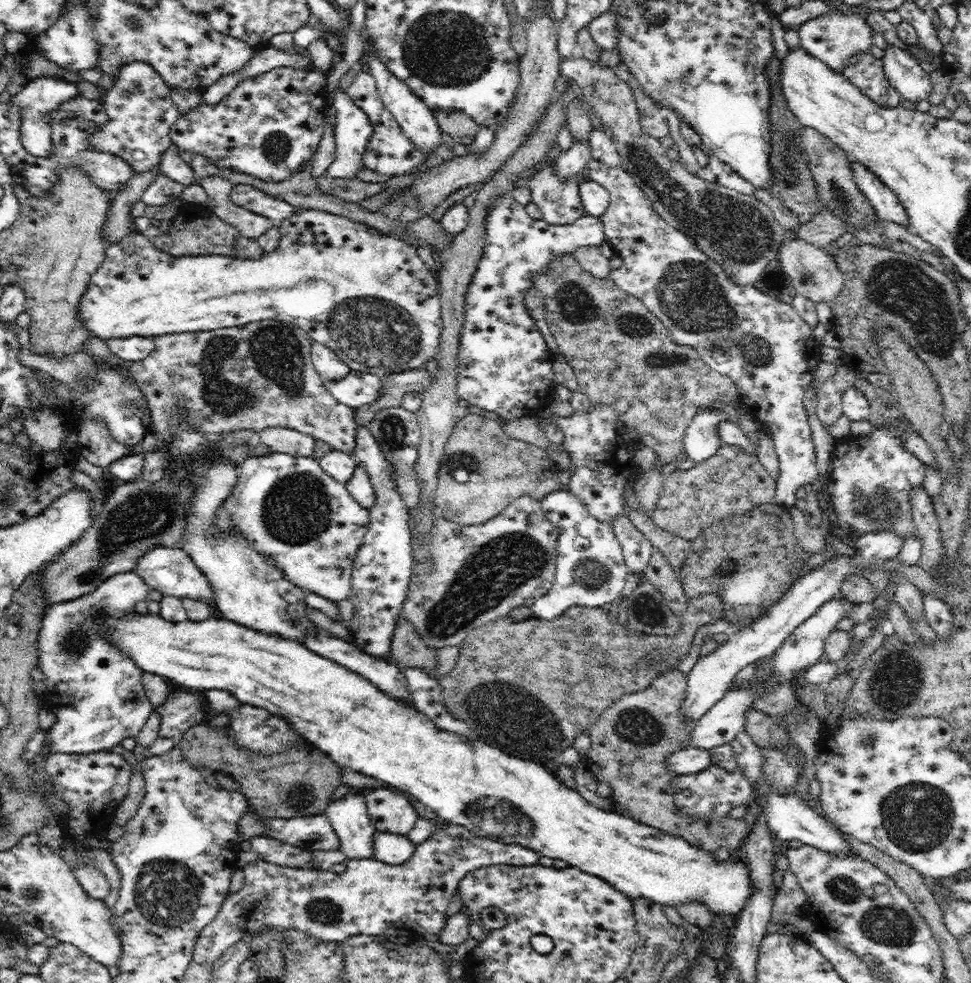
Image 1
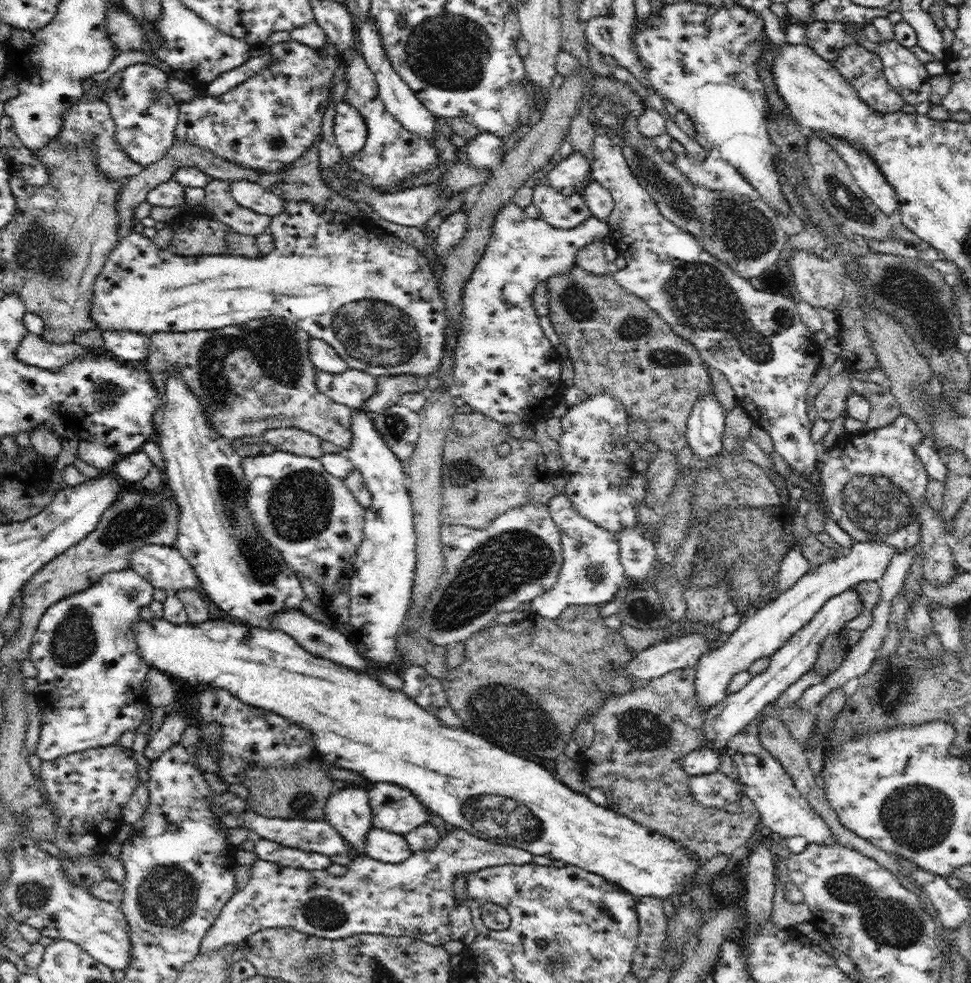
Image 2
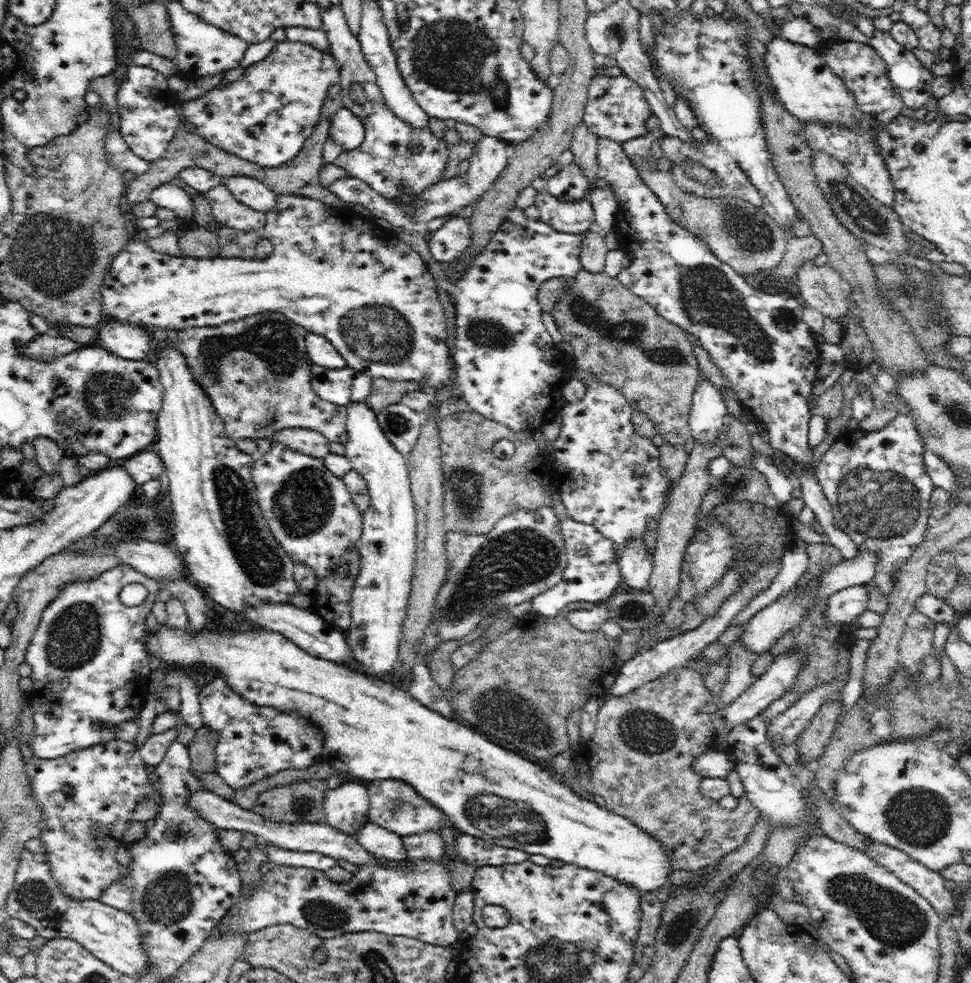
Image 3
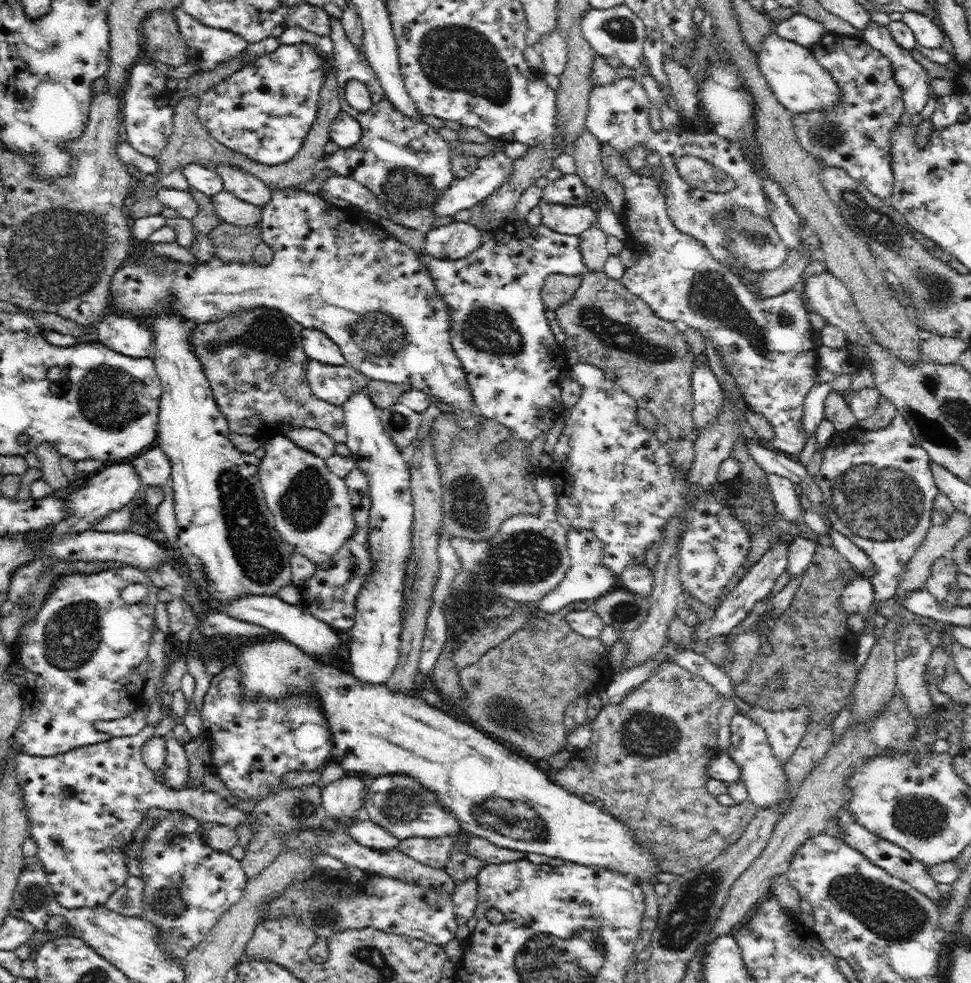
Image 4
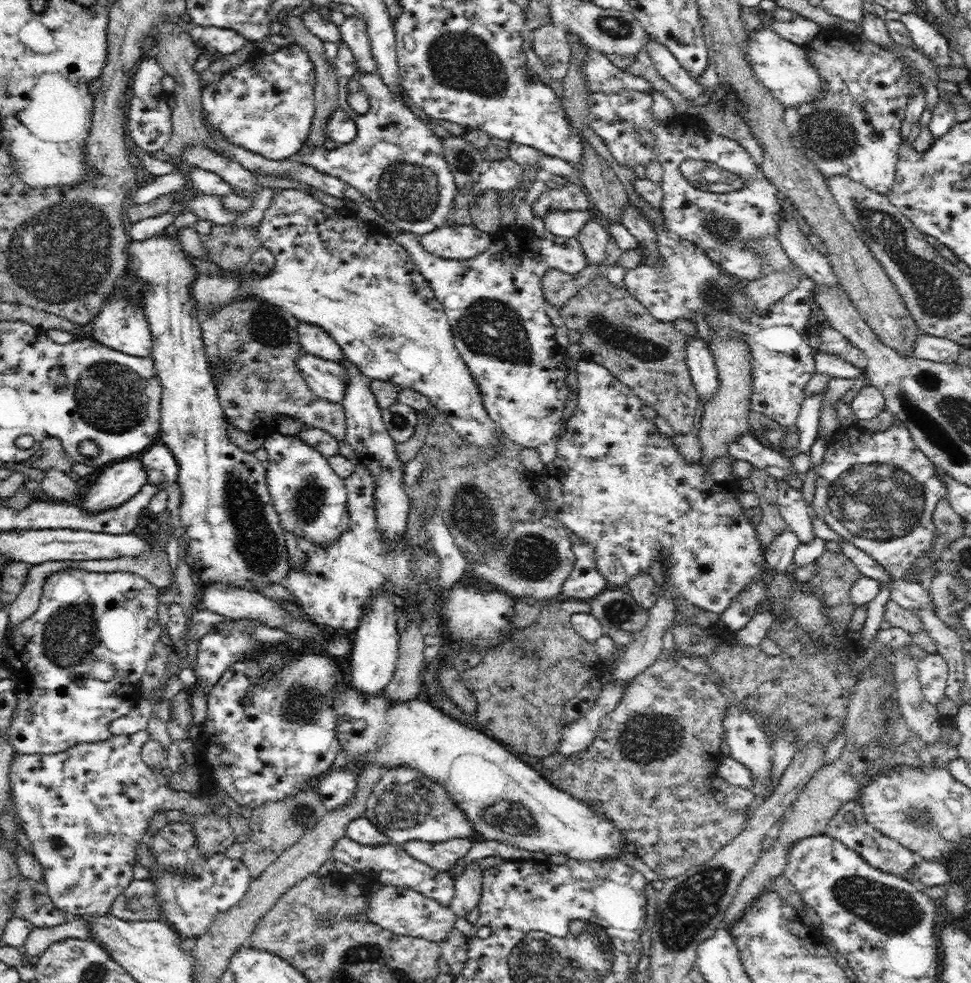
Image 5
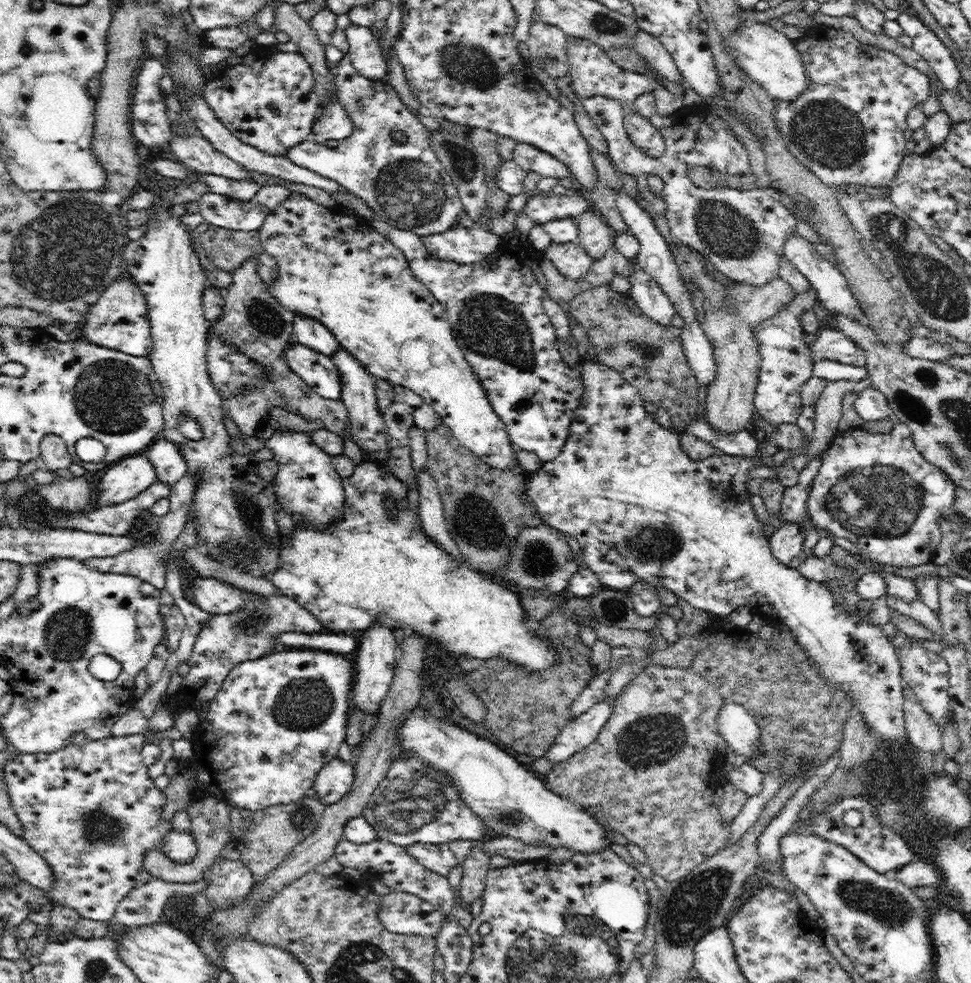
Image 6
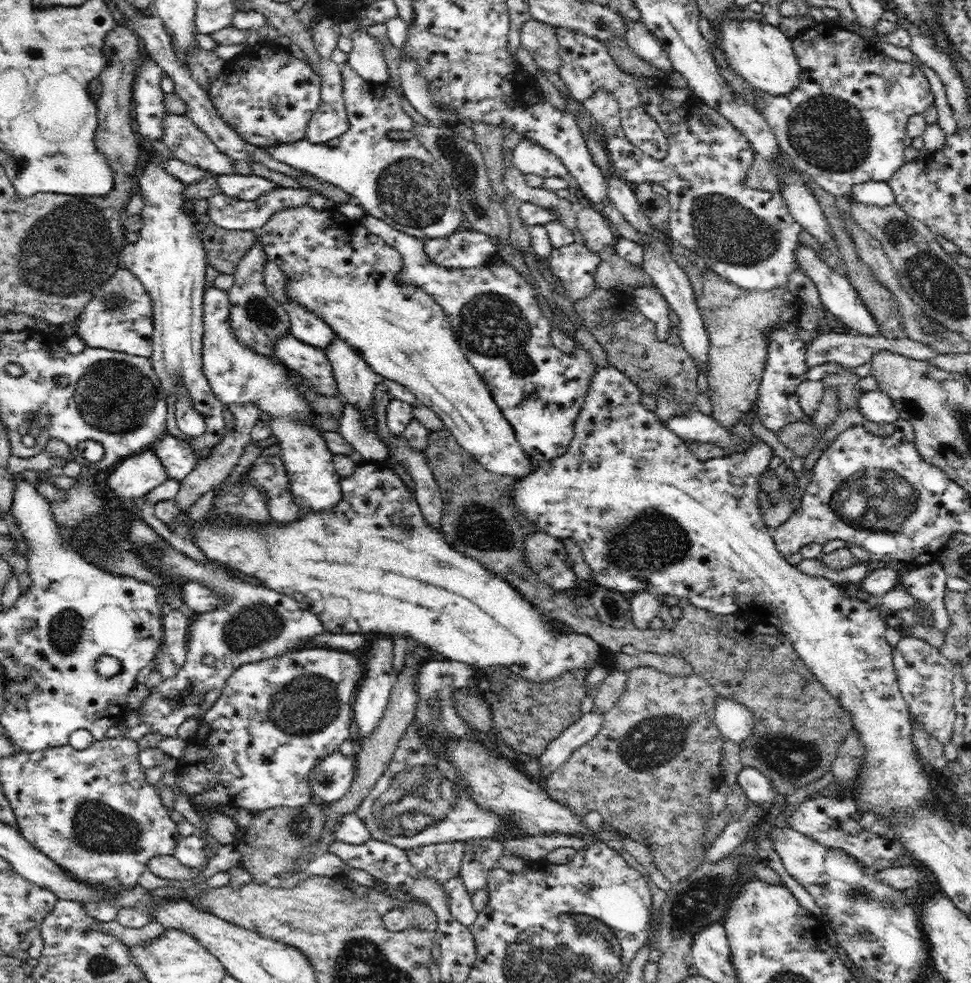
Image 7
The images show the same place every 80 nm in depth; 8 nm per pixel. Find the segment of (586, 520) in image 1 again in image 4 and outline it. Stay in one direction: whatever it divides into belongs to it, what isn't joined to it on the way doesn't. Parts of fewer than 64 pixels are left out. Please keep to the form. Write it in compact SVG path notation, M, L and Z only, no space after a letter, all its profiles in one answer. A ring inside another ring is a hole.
M571 526L567 530L566 536L567 549L570 555L570 568L567 570L562 582L554 590L550 590L546 596L535 601L536 606L542 612L558 612L564 606L568 606L570 602L585 601L593 603L614 588L615 576L609 572L603 563L604 544L593 535L593 532L590 532L587 528L574 528Z

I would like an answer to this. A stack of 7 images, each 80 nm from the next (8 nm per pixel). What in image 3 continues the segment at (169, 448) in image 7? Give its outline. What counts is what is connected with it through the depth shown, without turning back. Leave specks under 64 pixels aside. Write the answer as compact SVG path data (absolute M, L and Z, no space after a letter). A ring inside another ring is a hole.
M155 448L140 451L121 460L120 466L124 467L128 474L132 475L132 479L138 486L143 485L146 480L159 478L160 474L165 471L164 463Z

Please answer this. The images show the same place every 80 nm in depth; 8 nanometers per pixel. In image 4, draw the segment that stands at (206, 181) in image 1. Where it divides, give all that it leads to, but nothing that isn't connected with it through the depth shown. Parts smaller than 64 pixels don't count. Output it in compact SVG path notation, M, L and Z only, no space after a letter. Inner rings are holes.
M225 188L210 198L213 210L220 222L238 226L258 226L262 208L234 196Z

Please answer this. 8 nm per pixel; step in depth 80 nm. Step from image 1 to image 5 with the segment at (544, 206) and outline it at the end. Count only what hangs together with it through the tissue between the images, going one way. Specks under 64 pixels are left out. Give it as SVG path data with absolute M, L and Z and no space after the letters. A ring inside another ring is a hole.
M550 210L543 223L549 232L564 238L576 237L584 225L594 217L588 210Z

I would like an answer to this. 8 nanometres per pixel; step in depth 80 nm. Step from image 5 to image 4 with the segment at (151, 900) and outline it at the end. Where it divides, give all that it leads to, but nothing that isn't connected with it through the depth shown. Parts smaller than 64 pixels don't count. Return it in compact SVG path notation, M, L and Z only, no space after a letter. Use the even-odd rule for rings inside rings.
M129 876L127 882L110 894L105 908L123 916L142 917L144 904L144 882L141 878Z

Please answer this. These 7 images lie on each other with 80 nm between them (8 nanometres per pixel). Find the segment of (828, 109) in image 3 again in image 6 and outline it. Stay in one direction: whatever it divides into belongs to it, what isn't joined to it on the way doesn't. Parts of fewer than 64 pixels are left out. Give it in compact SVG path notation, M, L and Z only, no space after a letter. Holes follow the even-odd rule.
M753 22L740 26L731 36L731 45L738 66L774 99L791 101L808 88L808 75L795 42L768 23Z

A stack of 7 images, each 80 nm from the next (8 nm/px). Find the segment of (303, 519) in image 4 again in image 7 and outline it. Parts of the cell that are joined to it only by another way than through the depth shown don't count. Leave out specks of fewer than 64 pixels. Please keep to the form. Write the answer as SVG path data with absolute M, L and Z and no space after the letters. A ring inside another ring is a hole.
M214 286L208 287L204 292L204 312L203 312L203 368L204 368L204 375L206 375L206 379L208 379L208 383L210 383L210 387L214 392L217 400L220 400L226 407L232 404L245 404L245 403L254 403L260 407L260 411L264 413L268 413L271 416L271 429L272 434L278 442L276 445L280 446L280 458L284 461L284 466L286 467L286 475L288 475L288 487L290 487L291 496L293 496L293 500L295 504L298 504L302 510L330 510L330 508L336 508L336 504L340 503L342 500L342 489L340 484L341 476L336 472L335 466L333 465L333 455L328 449L327 444L323 438L323 432L318 430L318 428L314 428L314 417L318 414L314 413L313 408L309 406L309 403L305 400L305 395L299 387L304 387L306 383L306 387L310 386L306 380L303 380L301 376L299 376L298 372L293 372L292 370L288 369L286 365L279 362L278 359L273 360L272 357L268 357L268 355L259 355L258 353L252 351L251 348L244 346L238 339L236 339L236 335L234 335L234 331L232 331L232 327L230 327L230 303L228 302L228 293L221 288L216 288Z

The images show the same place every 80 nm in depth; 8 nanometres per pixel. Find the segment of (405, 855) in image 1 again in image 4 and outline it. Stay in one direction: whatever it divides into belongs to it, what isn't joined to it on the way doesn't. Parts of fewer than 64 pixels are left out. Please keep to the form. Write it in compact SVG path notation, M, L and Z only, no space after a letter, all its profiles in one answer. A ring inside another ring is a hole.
M366 816L352 821L347 830L354 841L368 848L383 852L399 849L400 840Z

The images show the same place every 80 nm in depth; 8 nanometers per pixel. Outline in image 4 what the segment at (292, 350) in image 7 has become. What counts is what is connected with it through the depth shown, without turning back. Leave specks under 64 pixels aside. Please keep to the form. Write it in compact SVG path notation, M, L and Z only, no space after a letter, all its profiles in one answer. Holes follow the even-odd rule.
M312 359L306 362L306 379L317 398L337 406L343 406L348 398L366 390L369 382L350 364L328 365Z

